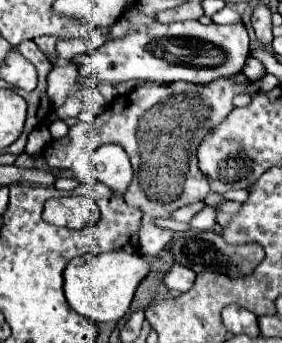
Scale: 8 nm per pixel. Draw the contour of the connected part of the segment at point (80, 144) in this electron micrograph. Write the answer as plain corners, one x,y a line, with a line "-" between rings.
218,78
210,84
144,82
124,96
124,108
108,106
106,112
96,116
96,136
88,136
88,130
82,132
84,126
78,123
69,128
64,138
50,142
44,150
44,158
50,168
66,170
72,166
74,156
92,154
92,150
102,144
120,144
134,168
134,180
126,190
126,202
144,212
140,252
144,256
158,256
172,242
174,232
156,228
150,222
158,216
168,218
174,210
206,198
210,188
198,168
196,144
232,112
232,100
238,94
250,94
250,82
234,82
232,78

